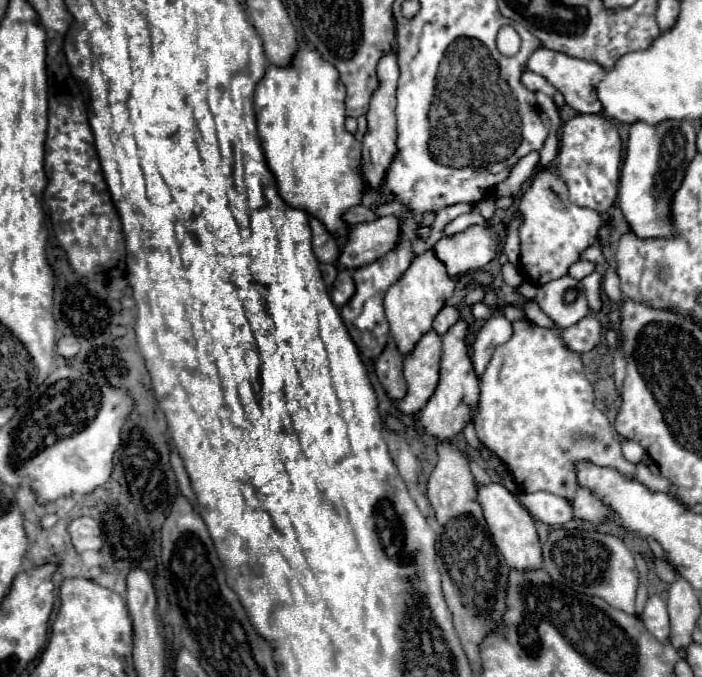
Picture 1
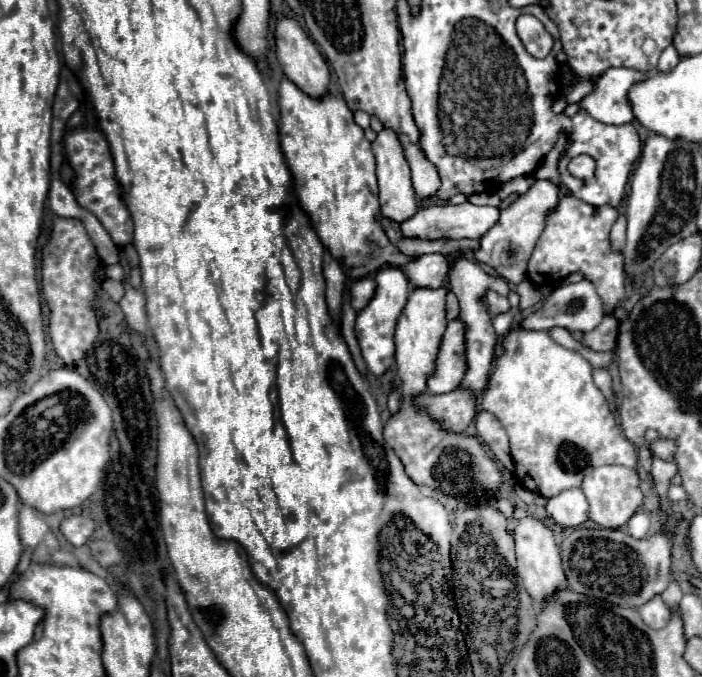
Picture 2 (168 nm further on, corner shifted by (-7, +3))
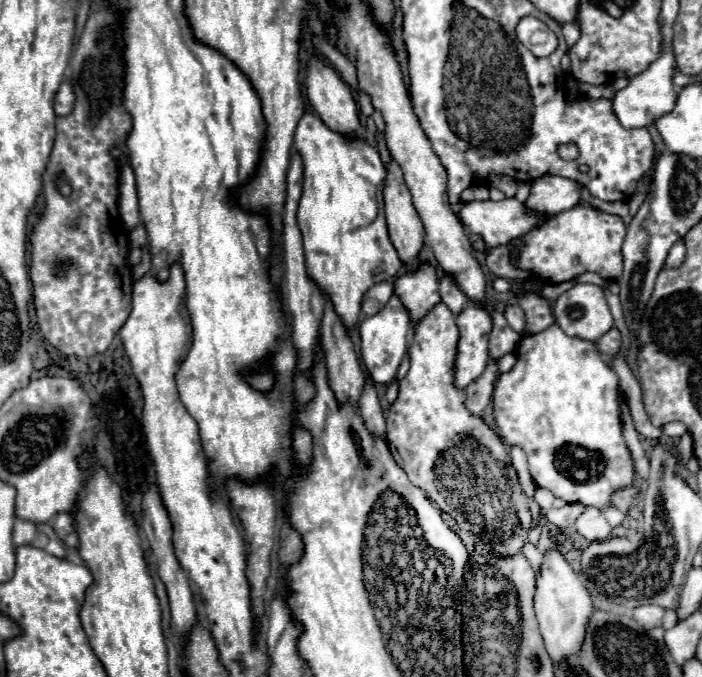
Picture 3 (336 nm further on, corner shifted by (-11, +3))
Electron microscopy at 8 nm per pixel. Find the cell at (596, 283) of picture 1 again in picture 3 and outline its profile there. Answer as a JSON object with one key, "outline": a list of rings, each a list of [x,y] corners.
{"outline":[[[578,203],[524,235],[526,245],[520,249],[518,267],[546,283],[564,283],[584,271],[594,271],[606,281],[616,281],[622,273],[624,235],[626,225],[618,215],[598,211],[588,203]]]}

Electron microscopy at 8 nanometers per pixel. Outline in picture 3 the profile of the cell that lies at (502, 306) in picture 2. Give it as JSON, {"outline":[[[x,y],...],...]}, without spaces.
{"outline":[[[510,305],[506,307],[506,313],[504,313],[508,325],[514,329],[514,331],[522,331],[524,329],[524,311],[520,309],[520,305]]]}

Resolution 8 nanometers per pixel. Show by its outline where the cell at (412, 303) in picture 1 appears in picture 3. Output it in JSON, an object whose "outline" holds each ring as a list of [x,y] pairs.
{"outline":[[[438,303],[434,305],[414,327],[414,337],[408,347],[410,371],[400,379],[398,399],[394,401],[386,419],[386,441],[396,463],[406,471],[412,485],[420,487],[444,513],[456,519],[456,523],[472,533],[484,533],[492,541],[496,555],[514,555],[528,539],[532,517],[528,513],[528,501],[522,495],[518,475],[510,463],[500,437],[480,419],[464,409],[464,391],[452,385],[452,361],[456,357],[456,317],[452,311]]]}

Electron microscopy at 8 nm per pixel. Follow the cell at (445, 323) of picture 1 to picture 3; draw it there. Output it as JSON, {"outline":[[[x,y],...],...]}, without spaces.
{"outline":[[[444,275],[442,281],[440,281],[440,295],[442,295],[442,301],[448,305],[448,309],[454,315],[458,315],[468,303],[466,295],[456,287],[456,283],[448,275]]]}

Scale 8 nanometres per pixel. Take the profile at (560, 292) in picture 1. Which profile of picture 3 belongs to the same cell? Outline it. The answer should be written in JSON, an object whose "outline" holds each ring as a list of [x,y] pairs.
{"outline":[[[576,283],[562,293],[552,309],[554,321],[568,335],[598,341],[614,323],[604,291],[592,283]]]}

